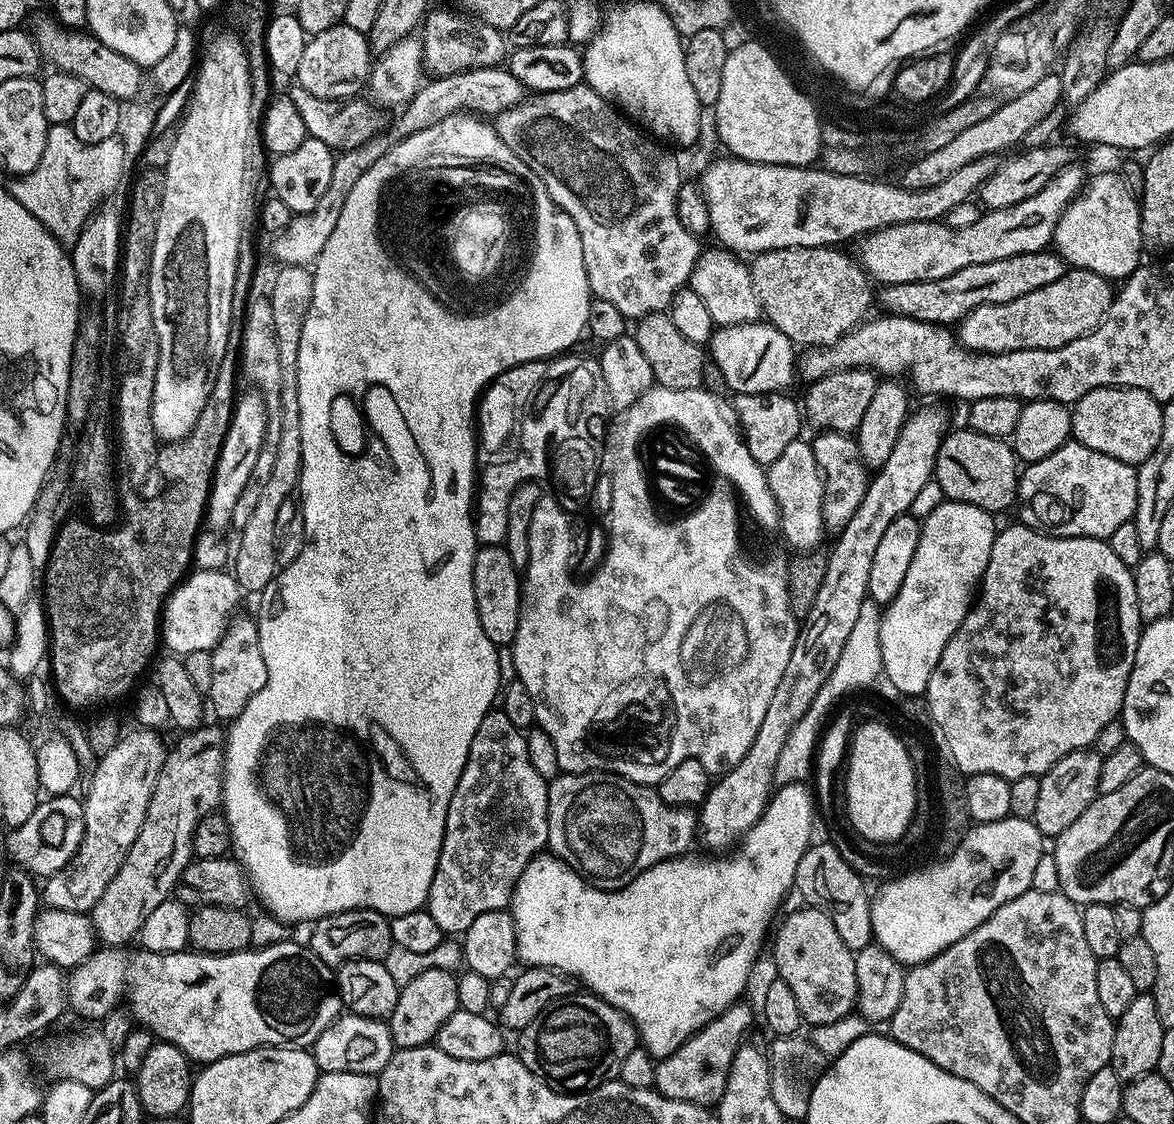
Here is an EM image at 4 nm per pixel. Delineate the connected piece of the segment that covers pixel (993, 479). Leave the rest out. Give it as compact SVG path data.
M971 428L949 431L937 452L934 478L942 486L945 497L982 510L999 514L1018 500L1018 457L1004 438L978 434Z

